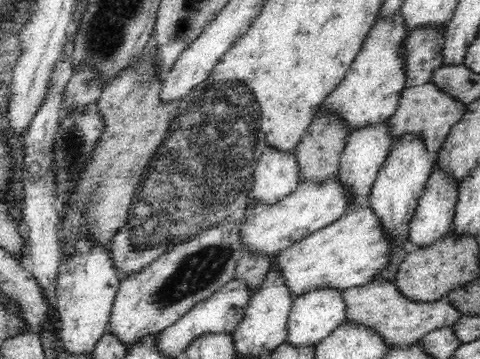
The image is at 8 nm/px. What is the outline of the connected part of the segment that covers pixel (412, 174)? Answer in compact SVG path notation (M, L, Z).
M407 133L395 141L386 160L380 165L376 181L368 197L368 203L393 235L392 265L376 275L375 279L392 278L398 271L398 264L408 251L405 250L404 245L409 241L407 238L410 223L436 161L436 155L428 150L422 134Z

